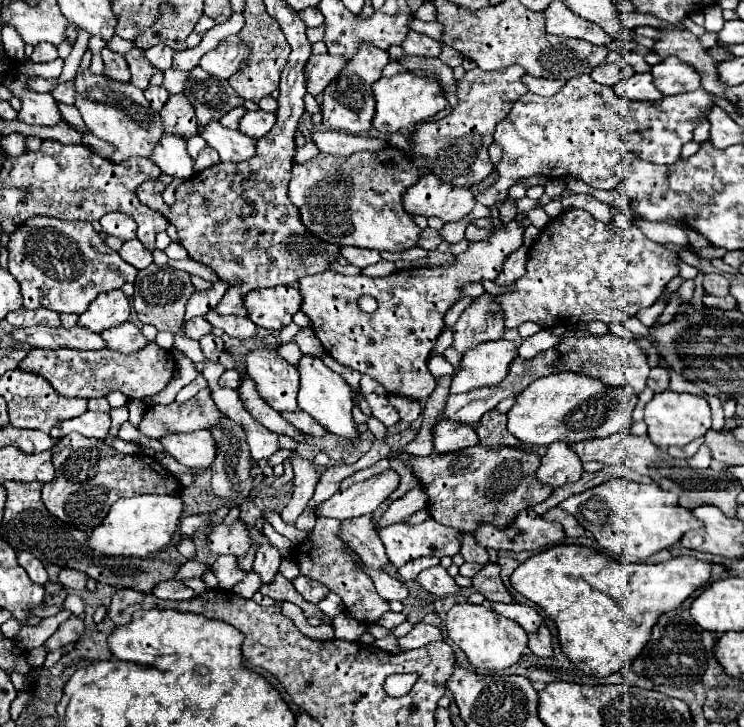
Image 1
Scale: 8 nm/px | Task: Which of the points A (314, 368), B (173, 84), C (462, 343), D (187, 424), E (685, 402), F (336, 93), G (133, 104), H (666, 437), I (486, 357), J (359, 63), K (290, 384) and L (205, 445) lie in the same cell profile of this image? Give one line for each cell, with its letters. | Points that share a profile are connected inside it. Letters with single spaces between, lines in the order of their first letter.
A
B
C
D
E H
F J
G
I
K
L

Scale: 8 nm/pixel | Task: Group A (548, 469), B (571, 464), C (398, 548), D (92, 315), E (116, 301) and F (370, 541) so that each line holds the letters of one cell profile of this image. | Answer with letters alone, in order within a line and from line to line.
A B
C
D E
F

